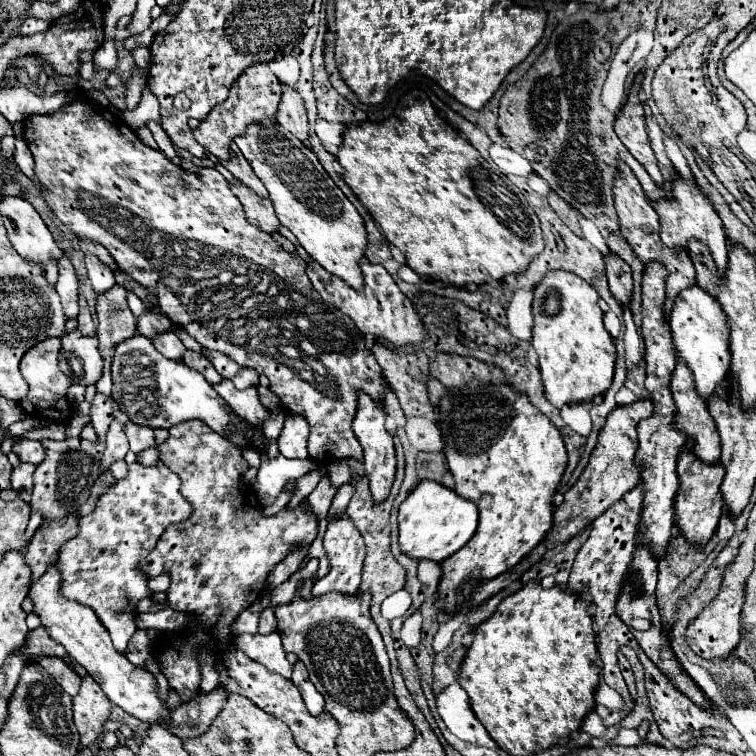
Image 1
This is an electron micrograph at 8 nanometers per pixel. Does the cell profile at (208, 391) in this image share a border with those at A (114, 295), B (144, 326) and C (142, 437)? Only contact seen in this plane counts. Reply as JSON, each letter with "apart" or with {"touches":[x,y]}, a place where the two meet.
{"A":{"touches":[124,340]},"B":{"touches":[144,335]},"C":{"touches":[141,424]}}

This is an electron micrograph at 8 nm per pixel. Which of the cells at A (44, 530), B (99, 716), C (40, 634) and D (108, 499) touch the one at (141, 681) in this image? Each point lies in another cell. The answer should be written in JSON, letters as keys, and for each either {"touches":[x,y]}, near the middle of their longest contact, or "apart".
{"A":{"touches":[45,572]},"B":{"touches":[100,687]},"C":{"touches":[55,640]},"D":{"touches":[87,606]}}

